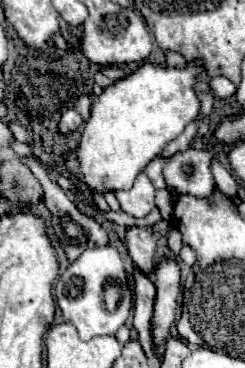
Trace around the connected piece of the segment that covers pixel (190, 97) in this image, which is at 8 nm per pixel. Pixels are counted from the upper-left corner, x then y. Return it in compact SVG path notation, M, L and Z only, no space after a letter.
M190 62L184 70L142 64L126 78L104 88L104 92L94 98L92 118L86 122L80 146L62 156L68 172L76 176L92 196L130 190L148 162L200 114L200 102L192 84L202 72L200 62Z

